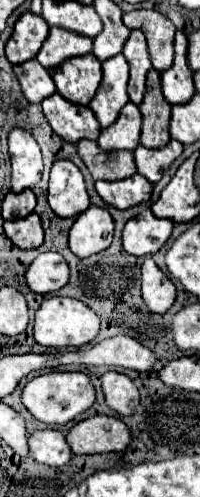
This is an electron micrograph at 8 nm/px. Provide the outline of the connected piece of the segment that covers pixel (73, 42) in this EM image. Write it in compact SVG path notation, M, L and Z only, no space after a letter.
M51 27L41 51L37 53L37 61L43 67L51 69L69 57L91 53L91 49L93 49L93 41L89 37L77 35L73 31L65 31L59 27Z

